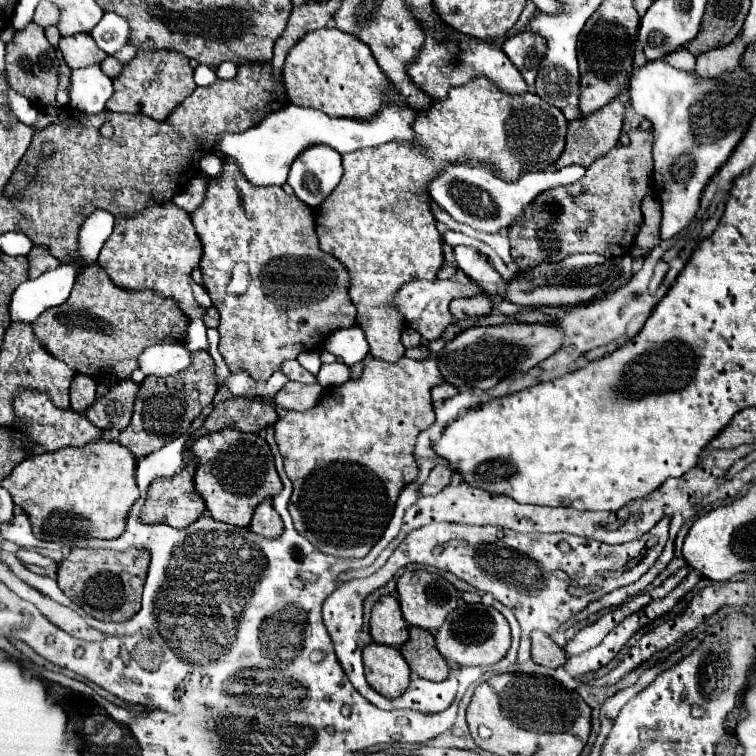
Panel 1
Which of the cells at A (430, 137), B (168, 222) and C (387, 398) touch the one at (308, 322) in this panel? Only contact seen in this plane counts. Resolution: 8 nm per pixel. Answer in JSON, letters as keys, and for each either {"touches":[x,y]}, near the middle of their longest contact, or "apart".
{"A":{"touches":[340,261]},"B":{"touches":[193,225]},"C":"apart"}

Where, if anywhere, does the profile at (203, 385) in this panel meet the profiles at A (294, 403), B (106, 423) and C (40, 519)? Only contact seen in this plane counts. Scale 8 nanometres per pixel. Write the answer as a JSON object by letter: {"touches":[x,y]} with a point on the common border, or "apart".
{"A":"apart","B":{"touches":[132,410]},"C":{"touches":[128,450]}}

